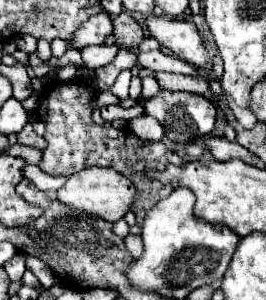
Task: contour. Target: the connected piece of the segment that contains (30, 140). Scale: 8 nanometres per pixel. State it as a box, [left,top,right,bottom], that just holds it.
[16,122,46,148]

